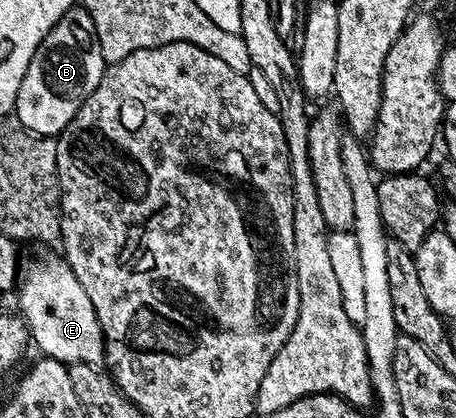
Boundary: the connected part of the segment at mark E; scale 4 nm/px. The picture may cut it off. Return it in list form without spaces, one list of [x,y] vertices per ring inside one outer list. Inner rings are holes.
[[[57,252],[46,253],[40,261],[25,266],[20,281],[18,305],[20,316],[30,331],[30,341],[43,357],[51,357],[67,367],[71,365],[101,366],[106,360],[106,340],[96,317],[96,307],[88,299],[88,291],[80,287],[80,279],[70,270],[70,264]]]

